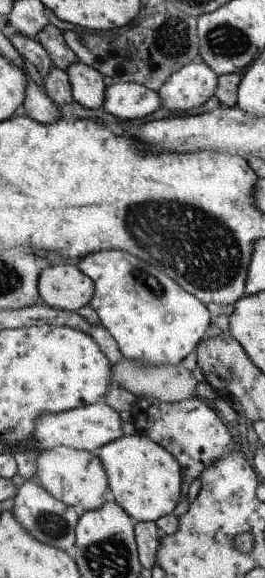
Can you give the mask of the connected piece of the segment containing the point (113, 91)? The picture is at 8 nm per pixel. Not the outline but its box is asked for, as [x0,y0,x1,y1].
[104,83,161,119]

